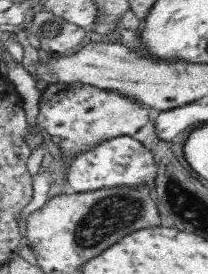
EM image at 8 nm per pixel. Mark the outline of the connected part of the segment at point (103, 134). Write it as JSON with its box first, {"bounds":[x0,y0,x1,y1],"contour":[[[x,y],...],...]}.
{"bounds":[25,83,150,159],"contour":[[[66,83],[54,87],[48,84],[39,98],[39,109],[36,117],[37,134],[25,137],[29,148],[44,147],[50,137],[60,137],[58,143],[62,159],[76,158],[76,155],[90,151],[100,141],[108,141],[120,135],[133,136],[150,119],[150,108],[132,100],[130,96],[114,90],[96,88],[88,84]]]}

